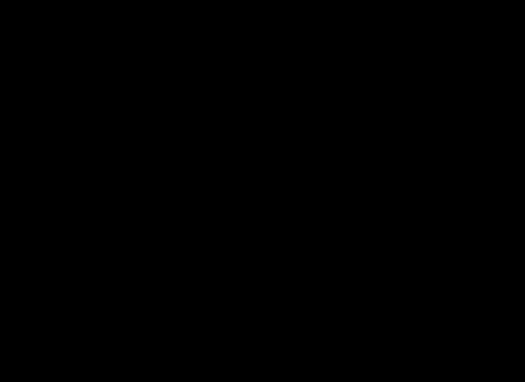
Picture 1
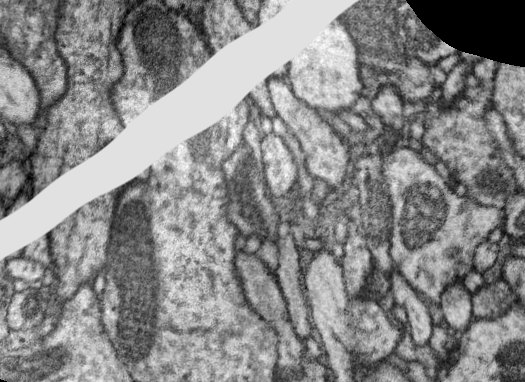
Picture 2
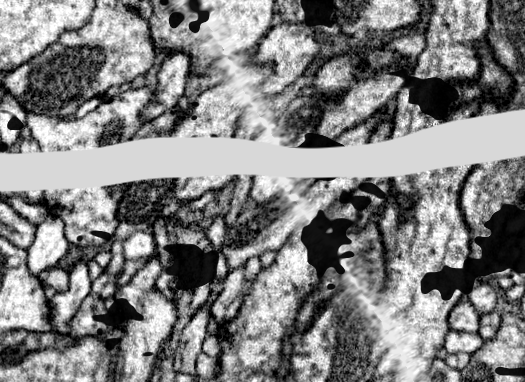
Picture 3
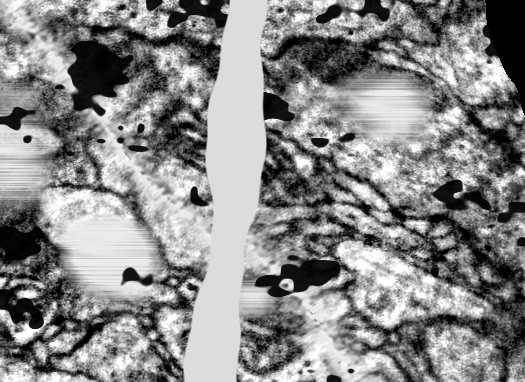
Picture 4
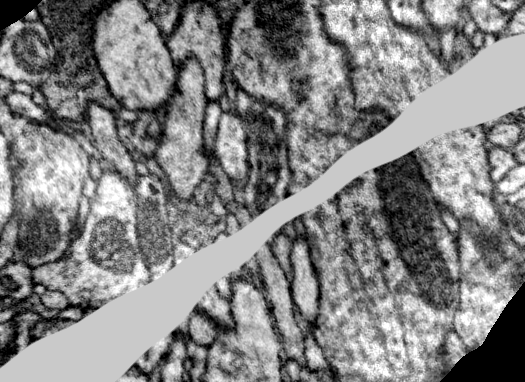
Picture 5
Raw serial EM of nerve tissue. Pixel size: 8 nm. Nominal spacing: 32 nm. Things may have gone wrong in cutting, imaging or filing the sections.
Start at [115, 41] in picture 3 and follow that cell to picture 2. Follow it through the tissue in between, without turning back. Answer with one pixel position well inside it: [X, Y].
[460, 140]

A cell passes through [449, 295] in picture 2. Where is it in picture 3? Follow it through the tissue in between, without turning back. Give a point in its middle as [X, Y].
[51, 245]

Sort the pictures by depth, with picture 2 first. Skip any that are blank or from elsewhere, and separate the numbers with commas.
2, 5, 4, 3

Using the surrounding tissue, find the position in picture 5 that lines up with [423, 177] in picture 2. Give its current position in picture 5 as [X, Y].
[102, 208]

